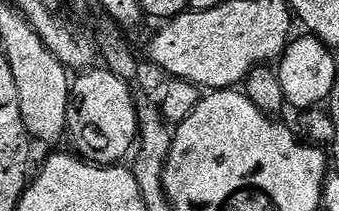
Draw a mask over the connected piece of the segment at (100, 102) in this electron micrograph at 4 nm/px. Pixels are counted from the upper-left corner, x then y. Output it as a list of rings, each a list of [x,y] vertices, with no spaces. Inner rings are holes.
[[[86,69],[82,75],[73,80],[70,89],[70,108],[66,118],[68,139],[74,142],[73,150],[88,163],[97,163],[100,167],[112,167],[123,162],[131,154],[138,137],[138,108],[134,95],[130,92],[131,84],[125,79],[116,77],[116,73],[105,69]]]

